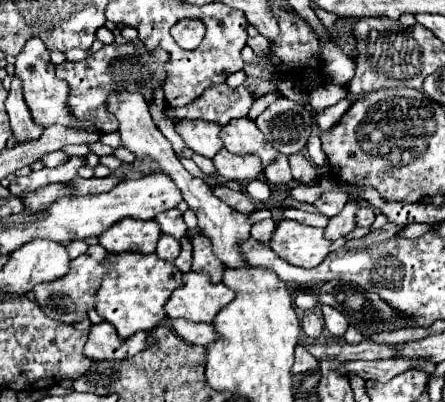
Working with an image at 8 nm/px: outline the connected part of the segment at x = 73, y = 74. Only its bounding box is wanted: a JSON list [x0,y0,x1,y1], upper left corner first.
[56,44,168,132]

